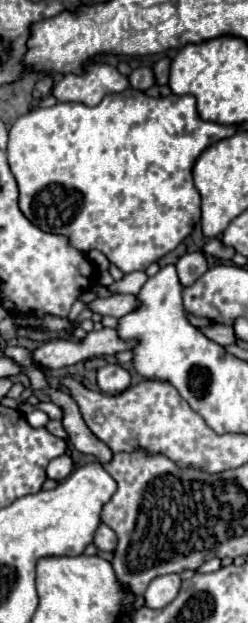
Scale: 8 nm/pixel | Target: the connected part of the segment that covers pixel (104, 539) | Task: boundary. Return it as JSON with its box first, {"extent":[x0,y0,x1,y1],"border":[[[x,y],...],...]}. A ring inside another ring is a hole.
{"extent":[94,523,116,551],"border":[[[100,523],[100,527],[96,529],[96,535],[94,535],[94,545],[100,551],[114,551],[114,547],[116,547],[116,533],[108,525]]]}

